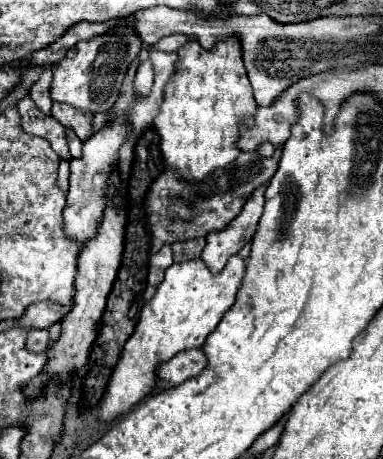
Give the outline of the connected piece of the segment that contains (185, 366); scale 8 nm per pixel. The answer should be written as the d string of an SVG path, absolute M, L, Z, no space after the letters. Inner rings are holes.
M186 349L174 355L170 361L162 363L158 369L158 377L170 385L180 385L186 379L192 379L204 371L208 359L202 349Z

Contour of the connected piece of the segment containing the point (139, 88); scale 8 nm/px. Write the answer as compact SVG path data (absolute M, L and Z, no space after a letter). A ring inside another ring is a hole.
M144 61L138 71L136 71L136 79L134 79L134 93L136 97L144 97L148 95L150 87L152 87L154 75L152 75L152 63Z

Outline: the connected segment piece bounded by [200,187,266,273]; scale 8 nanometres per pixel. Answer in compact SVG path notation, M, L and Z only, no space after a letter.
M260 187L252 193L240 215L232 223L228 223L228 227L208 233L206 247L200 257L212 273L224 269L228 259L236 255L254 237L264 207L264 189L266 187Z

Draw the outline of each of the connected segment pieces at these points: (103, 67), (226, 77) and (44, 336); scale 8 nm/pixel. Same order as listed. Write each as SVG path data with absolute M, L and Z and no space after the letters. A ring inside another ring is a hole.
M120 25L114 27L108 35L98 35L94 39L76 43L76 47L72 47L62 61L50 65L52 103L68 103L78 111L86 111L92 115L110 109L122 89L124 75L130 63L140 53L140 49L142 49L142 41L140 37L136 37L130 25Z
M236 35L218 41L212 49L204 49L196 39L188 39L176 53L176 71L164 87L164 101L160 113L154 119L154 127L160 135L160 149L166 165L174 167L178 175L188 181L202 181L216 167L226 167L236 159L240 153L236 147L238 123L244 121L246 125L252 125L252 115L256 113L258 105L252 95L252 87L242 61L242 45Z
M30 329L28 339L26 339L26 349L30 353L40 353L48 347L48 331L46 329Z

